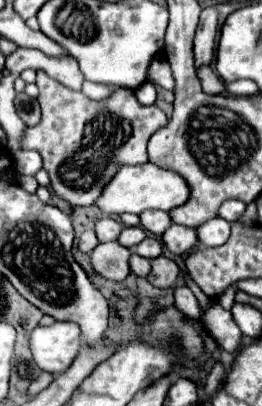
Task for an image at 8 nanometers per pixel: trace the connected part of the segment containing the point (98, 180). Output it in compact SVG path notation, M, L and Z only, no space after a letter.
M36 72L36 84L40 88L42 120L24 130L20 148L36 150L42 156L54 194L72 206L94 204L120 166L144 164L148 160L146 144L152 132L168 122L158 106L142 106L134 90L128 88L120 88L110 98L96 102L48 78L44 72Z

